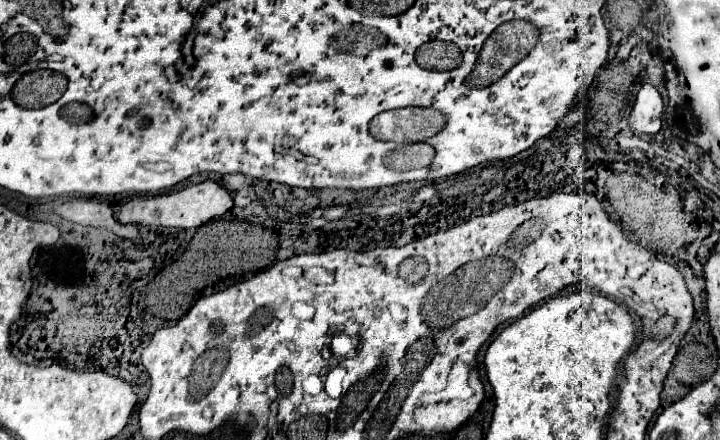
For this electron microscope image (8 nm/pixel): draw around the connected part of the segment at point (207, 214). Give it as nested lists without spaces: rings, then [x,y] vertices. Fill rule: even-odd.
[[[205,180],[195,186],[187,186],[181,192],[161,194],[153,198],[131,198],[127,204],[121,206],[117,220],[121,224],[139,224],[139,226],[175,226],[175,228],[199,228],[201,224],[209,222],[211,218],[223,216],[227,210],[233,208],[231,194],[213,180]]]

